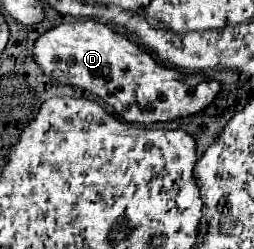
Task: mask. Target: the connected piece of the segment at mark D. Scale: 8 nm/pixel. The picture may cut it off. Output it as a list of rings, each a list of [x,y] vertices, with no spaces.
[[[91,19],[51,27],[35,41],[33,57],[45,75],[99,95],[131,125],[173,121],[197,113],[207,107],[221,89],[219,81],[161,67],[125,35]]]

